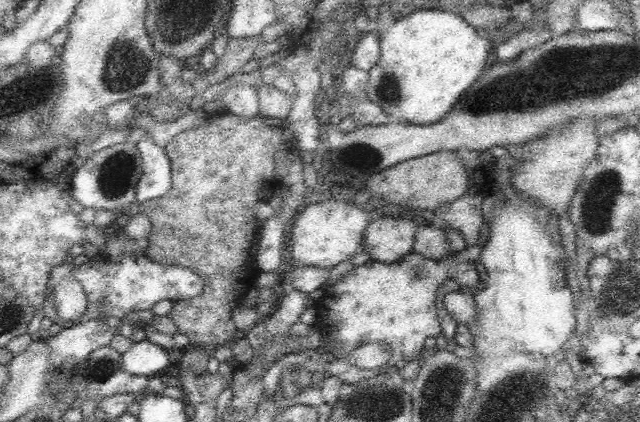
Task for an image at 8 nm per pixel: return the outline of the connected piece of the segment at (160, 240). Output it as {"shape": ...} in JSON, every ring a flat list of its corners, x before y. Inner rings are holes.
{"shape":[[225,112,219,115,208,115,207,121,199,127,193,127,193,129,185,129,172,137,167,145,166,154,169,156,171,169,172,169,172,185,171,189,167,191,165,195,161,195,157,199,151,199,149,202,141,203,139,205,140,213,145,215,151,220,151,236,148,238,148,247,144,252,144,256,148,259,154,260,156,263,169,264,179,267,187,267,192,271,195,271,204,282,203,292,199,296,193,299,183,299,183,301,173,301,173,309,168,314,169,318,173,321,173,324,178,328,178,333,187,335,189,341,193,343,201,343,201,345,228,345,232,344,239,335,235,323,231,318,231,311,234,307,238,307,242,302,245,293,249,291,249,288,256,287,253,283,256,283,257,277,260,275,260,271,257,266,257,235,259,235,259,225,255,221,255,211,253,211,253,205,257,201,265,201,269,195,280,190,281,183,275,181,276,169,275,160,284,154,287,150,294,149,291,143,287,142,287,139,294,135,294,125,290,122,288,117,285,119,273,119,271,117,239,117,232,113]]}

